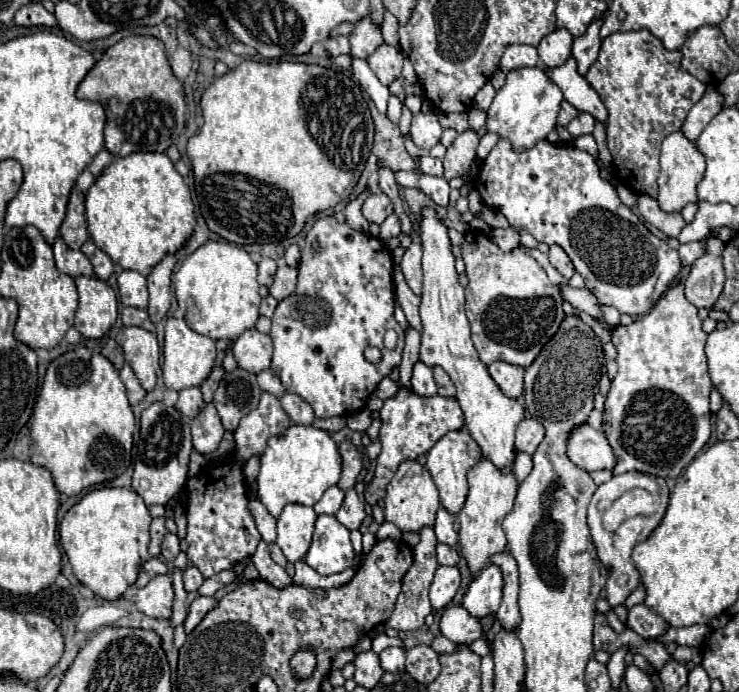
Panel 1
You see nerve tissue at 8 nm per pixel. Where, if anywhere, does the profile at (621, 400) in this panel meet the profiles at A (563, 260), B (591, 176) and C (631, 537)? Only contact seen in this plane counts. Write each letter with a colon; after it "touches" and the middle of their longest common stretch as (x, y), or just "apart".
A: apart
B: touches (656, 302)
C: touches (642, 472)

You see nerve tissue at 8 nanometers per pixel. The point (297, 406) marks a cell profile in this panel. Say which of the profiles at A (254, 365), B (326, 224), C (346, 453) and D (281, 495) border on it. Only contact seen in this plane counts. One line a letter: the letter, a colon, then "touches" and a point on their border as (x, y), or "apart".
A: apart
B: touches (304, 400)
C: apart
D: touches (302, 424)

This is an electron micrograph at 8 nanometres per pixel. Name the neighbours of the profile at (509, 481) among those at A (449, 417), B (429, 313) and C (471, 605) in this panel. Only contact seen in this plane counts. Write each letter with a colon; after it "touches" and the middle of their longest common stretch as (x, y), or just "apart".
A: apart
B: touches (495, 464)
C: touches (481, 569)

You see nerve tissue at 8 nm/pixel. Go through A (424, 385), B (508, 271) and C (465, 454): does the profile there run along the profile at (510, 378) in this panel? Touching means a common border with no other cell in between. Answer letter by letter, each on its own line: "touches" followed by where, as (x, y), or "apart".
A: apart
B: touches (506, 362)
C: apart

